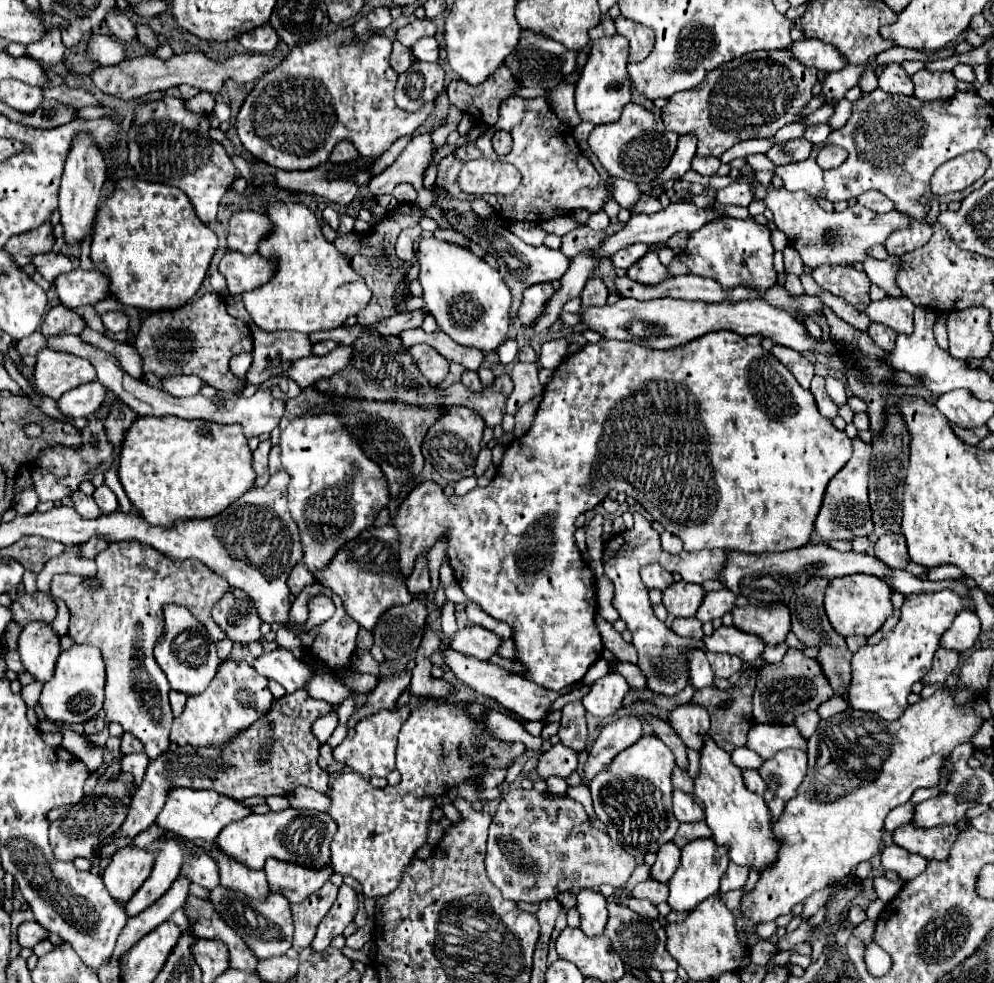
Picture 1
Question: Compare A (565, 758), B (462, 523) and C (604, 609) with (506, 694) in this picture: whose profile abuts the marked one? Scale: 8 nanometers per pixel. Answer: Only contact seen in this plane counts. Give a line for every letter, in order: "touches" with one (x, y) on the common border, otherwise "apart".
A: apart
B: touches (537, 683)
C: apart

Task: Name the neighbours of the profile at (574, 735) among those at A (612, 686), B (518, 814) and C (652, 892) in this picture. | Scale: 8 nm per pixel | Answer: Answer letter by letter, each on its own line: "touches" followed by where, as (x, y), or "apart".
A: touches (584, 708)
B: apart
C: apart

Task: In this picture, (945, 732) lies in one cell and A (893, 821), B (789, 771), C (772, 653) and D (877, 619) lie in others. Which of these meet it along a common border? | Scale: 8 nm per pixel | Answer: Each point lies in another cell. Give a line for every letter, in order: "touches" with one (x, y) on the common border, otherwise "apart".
A: touches (890, 811)
B: touches (803, 779)
C: apart
D: apart

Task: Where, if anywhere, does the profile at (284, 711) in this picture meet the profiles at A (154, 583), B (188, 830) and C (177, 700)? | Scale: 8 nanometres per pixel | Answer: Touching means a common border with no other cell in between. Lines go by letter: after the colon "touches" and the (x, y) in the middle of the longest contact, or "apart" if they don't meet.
A: touches (160, 755)
B: touches (195, 789)
C: apart

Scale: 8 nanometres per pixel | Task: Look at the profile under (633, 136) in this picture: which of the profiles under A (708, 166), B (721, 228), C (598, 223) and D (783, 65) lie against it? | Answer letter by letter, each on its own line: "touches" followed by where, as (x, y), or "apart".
A: apart
B: apart
C: apart
D: touches (668, 128)

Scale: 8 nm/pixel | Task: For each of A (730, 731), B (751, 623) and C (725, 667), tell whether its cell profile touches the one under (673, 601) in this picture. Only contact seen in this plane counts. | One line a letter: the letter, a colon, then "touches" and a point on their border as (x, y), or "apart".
A: apart
B: apart
C: apart

